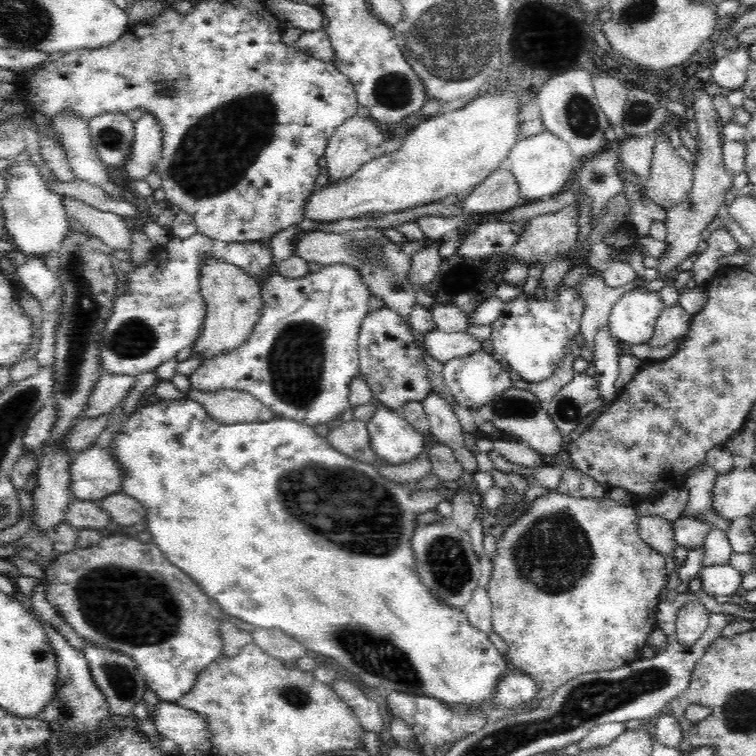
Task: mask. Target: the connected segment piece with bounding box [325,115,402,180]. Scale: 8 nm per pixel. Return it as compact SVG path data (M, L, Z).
M358 115L351 116L336 128L325 150L329 180L342 180L342 178L352 177L358 173L358 170L361 170L364 164L381 158L386 153L392 154L392 152L398 151L401 146L396 140L392 140L392 142L385 140L373 119Z

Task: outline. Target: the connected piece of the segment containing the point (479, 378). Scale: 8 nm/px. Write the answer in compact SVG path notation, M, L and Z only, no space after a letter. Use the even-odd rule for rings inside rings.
M483 349L460 358L452 358L443 365L445 385L450 389L451 396L468 410L477 410L492 402L492 398L512 388L513 378L515 378L505 364L496 360L494 354L490 355Z

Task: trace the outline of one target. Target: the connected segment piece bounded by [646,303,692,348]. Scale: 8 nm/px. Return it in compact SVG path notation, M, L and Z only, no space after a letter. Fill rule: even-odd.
M679 303L665 307L656 320L655 331L647 344L658 348L670 342L681 341L690 328L692 315L688 314Z

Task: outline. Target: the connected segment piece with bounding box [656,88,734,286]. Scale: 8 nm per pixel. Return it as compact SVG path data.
M704 88L691 90L692 94L692 110L695 112L694 120L698 124L699 139L698 150L699 156L693 166L694 183L691 194L684 203L678 207L667 210L666 227L668 227L668 236L665 240L668 244L668 250L658 259L660 278L666 279L666 286L674 284L678 271L677 266L684 262L692 252L696 252L696 246L700 242L700 234L702 230L712 222L718 209L723 202L726 201L726 194L734 188L734 175L730 175L723 160L723 137L719 125L719 117L712 103L713 97Z

